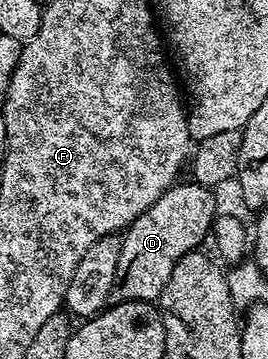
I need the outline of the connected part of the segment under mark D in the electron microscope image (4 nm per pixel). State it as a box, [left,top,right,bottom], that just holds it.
[111,183,217,303]

